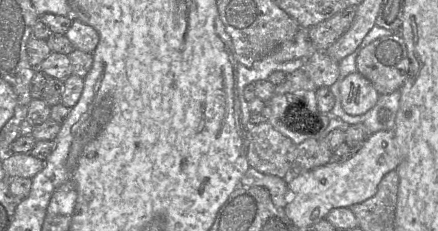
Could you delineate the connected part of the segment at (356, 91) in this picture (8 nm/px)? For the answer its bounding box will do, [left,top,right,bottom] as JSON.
[340,72,380,115]

